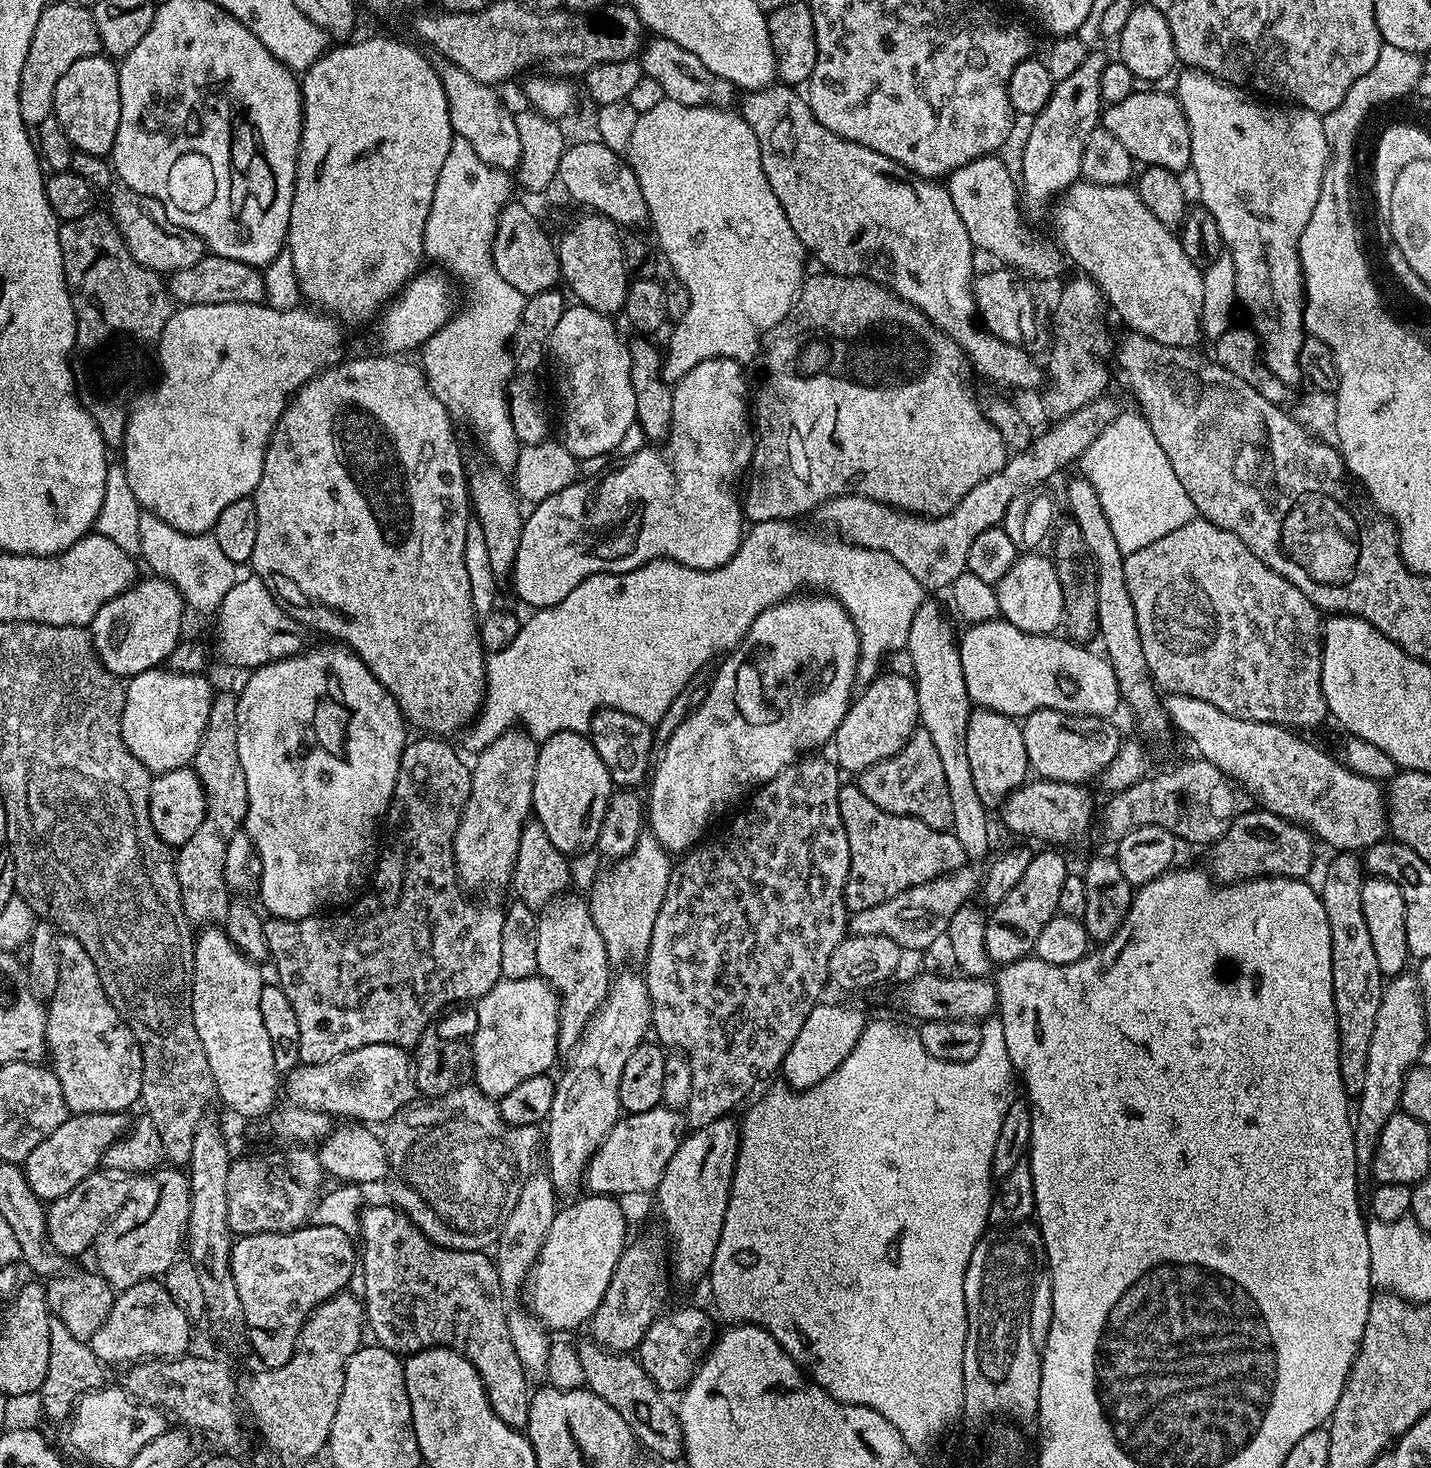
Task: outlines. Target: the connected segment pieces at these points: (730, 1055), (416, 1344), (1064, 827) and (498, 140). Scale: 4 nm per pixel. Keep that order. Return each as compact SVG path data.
M824 754L805 755L797 759L795 764L786 766L773 780L759 785L751 793L752 801L717 836L709 835L703 842L689 848L671 865L669 884L654 921L648 954L642 964L642 975L650 994L651 1031L654 1036L656 1032L655 1039L665 1049L684 1053L690 1062L690 1074L694 1079L686 1109L686 1124L689 1129L701 1128L722 1118L726 1113L735 1113L735 1108L749 1099L747 1096L755 1090L759 1080L764 1080L775 1072L777 1075L781 1071L790 1046L794 1046L794 1038L798 1038L798 1030L802 1030L802 1022L806 1022L810 1010L821 1003L823 996L820 995L824 992L824 984L829 983L830 954L834 954L834 946L841 944L848 932L850 913L844 901L844 887L850 870L850 842L846 838L846 826L842 822L838 806L842 772L829 757L828 761L820 755Z
M385 1202L385 1204L372 1204L369 1208L367 1205L367 1207L361 1211L358 1240L358 1271L362 1274L366 1274L366 1294L362 1297L362 1303L367 1327L370 1329L370 1332L376 1335L373 1336L375 1343L379 1344L381 1348L388 1348L397 1354L404 1354L409 1351L408 1340L413 1344L411 1347L416 1350L439 1346L442 1348L450 1348L453 1352L460 1353L461 1356L466 1357L467 1360L472 1363L474 1370L478 1370L494 1414L498 1414L498 1418L502 1418L502 1422L506 1422L506 1426L521 1430L527 1429L533 1389L531 1387L528 1388L530 1377L528 1373L524 1371L522 1362L518 1358L518 1350L514 1350L514 1342L510 1342L508 1312L506 1311L506 1307L504 1308L506 1297L502 1290L502 1282L498 1278L498 1270L496 1269L493 1257L484 1250L479 1252L463 1252L462 1250L454 1250L453 1248L443 1248L434 1242L430 1242L426 1238L426 1234L422 1234L422 1230L418 1230L414 1226L414 1222L407 1214L388 1202Z
M1032 778L1029 779L1027 782L1020 785L1019 788L1015 788L1011 794L1007 798L1005 798L1004 803L1000 805L998 809L998 815L1000 815L1000 820L1002 823L1005 824L1006 827L1009 828L1012 832L1017 832L1020 836L1033 836L1036 840L1046 840L1048 842L1054 842L1056 846L1064 846L1060 844L1072 844L1075 842L1075 840L1080 840L1083 838L1084 835L1088 832L1088 827L1091 826L1091 824L1094 824L1094 813L1097 811L1098 804L1095 804L1094 801L1092 801L1092 796L1090 793L1087 792L1087 787L1085 787L1084 784L1067 784L1066 782L1058 782L1057 780L1046 780L1043 778Z
M447 62L438 68L442 90L446 90L448 113L452 123L452 131L459 139L470 142L480 160L491 168L501 168L506 173L519 169L522 142L518 142L518 126L513 109L504 105L497 89L491 84L478 82L478 78L470 78L466 70Z

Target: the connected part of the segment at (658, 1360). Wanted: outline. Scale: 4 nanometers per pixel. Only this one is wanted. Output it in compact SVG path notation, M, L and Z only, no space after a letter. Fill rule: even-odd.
M676 1308L657 1315L646 1330L638 1349L640 1365L665 1394L676 1394L688 1387L700 1361L716 1343L718 1327L700 1308Z

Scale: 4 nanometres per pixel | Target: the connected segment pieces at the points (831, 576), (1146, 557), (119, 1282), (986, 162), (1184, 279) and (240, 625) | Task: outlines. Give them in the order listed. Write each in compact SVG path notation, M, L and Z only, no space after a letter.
M791 520L752 524L734 558L714 570L694 570L673 560L652 560L622 574L607 572L586 578L566 594L561 604L533 611L532 617L521 623L518 638L514 638L506 650L487 657L484 706L463 733L465 746L472 754L478 754L517 725L537 742L559 732L587 733L592 714L599 708L617 708L655 726L680 690L697 679L696 672L702 671L715 656L723 657L739 646L762 610L773 608L805 590L835 596L848 611L860 639L856 679L860 682L875 680L886 658L905 647L910 622L925 599L925 589L920 587L914 574L890 558L890 554L863 548L844 538L831 540L798 525Z
M1197 518L1186 522L1186 526L1178 526L1178 530L1173 530L1170 534L1165 534L1163 538L1158 538L1158 542L1150 542L1150 546L1142 546L1142 550L1134 550L1133 552L1127 553L1124 557L1124 573L1126 574L1126 590L1130 590L1130 602L1134 602L1136 625L1138 626L1138 634L1142 638L1142 654L1146 654L1148 673L1165 693L1175 694L1177 696L1189 696L1190 698L1202 698L1202 702L1210 702L1210 706L1218 706L1218 710L1222 710L1234 718L1253 720L1254 722L1266 722L1267 724L1283 724L1293 730L1316 728L1324 719L1326 721L1329 719L1330 713L1324 701L1322 682L1320 681L1322 678L1322 654L1324 653L1322 647L1322 613L1320 609L1313 606L1310 602L1310 598L1306 598L1306 594L1302 594L1302 590L1298 590L1289 580L1284 580L1277 572L1270 570L1270 566L1263 564L1237 536L1230 534L1226 530L1222 530L1218 526L1214 526L1208 520Z
M161 1166L151 1172L137 1175L132 1180L132 1195L116 1214L106 1222L106 1226L96 1236L95 1271L111 1284L113 1289L123 1290L143 1280L163 1277L165 1272L182 1252L186 1240L188 1219L190 1218L190 1190L187 1175L179 1167Z
M996 154L983 156L974 162L966 162L966 166L955 168L946 177L946 187L954 202L954 209L962 220L962 226L966 226L966 234L970 234L973 249L993 252L1000 259L997 261L1001 265L1025 277L1037 276L1040 280L1052 280L1066 265L1065 257L1051 239L1043 240L1038 233L1028 229L1020 213L1017 177L1013 169L1011 172L1000 158Z
M1077 182L1062 193L1052 210L1055 239L1063 255L1100 287L1111 311L1116 311L1131 331L1166 346L1199 345L1204 273L1186 258L1179 235L1146 210L1135 187Z
M248 574L245 580L244 577L237 579L222 599L216 618L216 648L229 669L255 670L263 664L305 651L305 629L300 621L276 601L274 594L270 594L270 590L254 574Z

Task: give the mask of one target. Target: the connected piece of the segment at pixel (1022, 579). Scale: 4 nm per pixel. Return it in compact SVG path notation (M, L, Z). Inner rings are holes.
M1036 550L1017 555L1016 560L1006 570L1006 574L994 584L999 615L1003 619L1017 624L1024 632L1035 636L1046 636L1055 633L1061 627L1064 618L1064 599L1062 582L1058 582L1056 565Z

